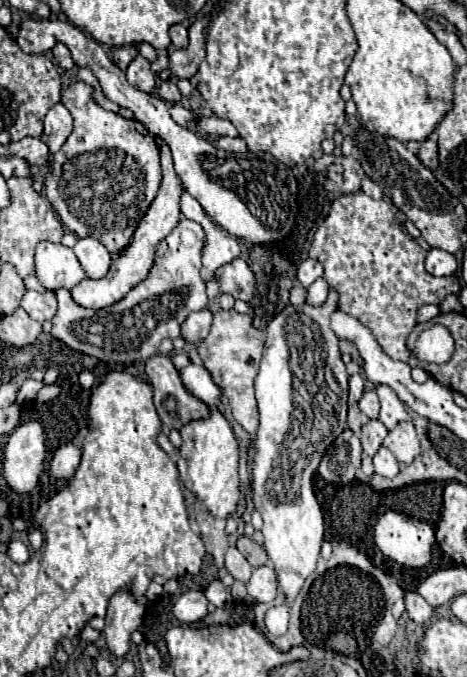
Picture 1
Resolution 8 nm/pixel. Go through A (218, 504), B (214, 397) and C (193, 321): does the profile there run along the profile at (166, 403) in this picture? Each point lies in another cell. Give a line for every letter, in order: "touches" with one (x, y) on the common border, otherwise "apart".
A: touches (196, 420)
B: touches (192, 393)
C: apart

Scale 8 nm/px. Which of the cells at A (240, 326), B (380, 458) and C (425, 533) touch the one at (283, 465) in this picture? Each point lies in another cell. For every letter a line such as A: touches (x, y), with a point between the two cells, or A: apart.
A: touches (253, 384)
B: apart
C: apart

